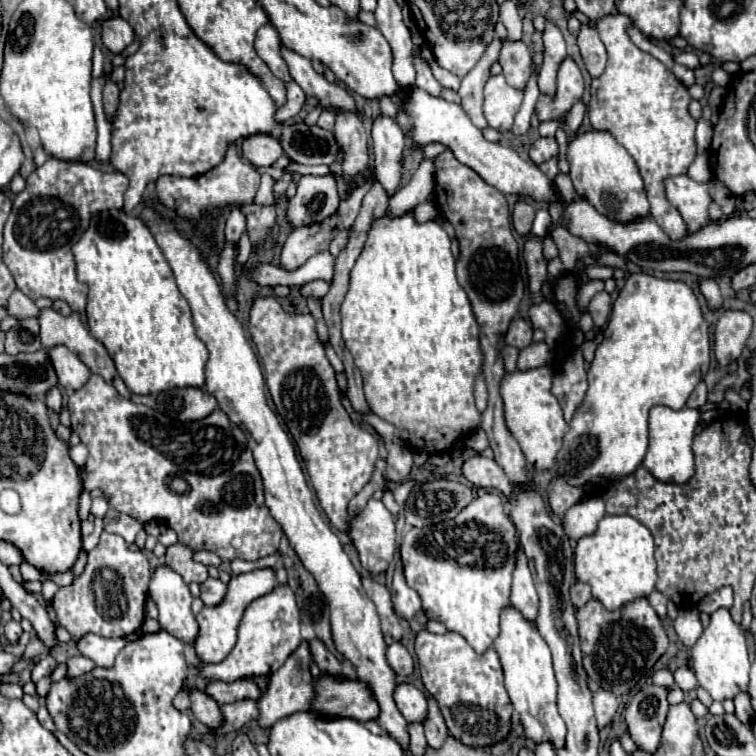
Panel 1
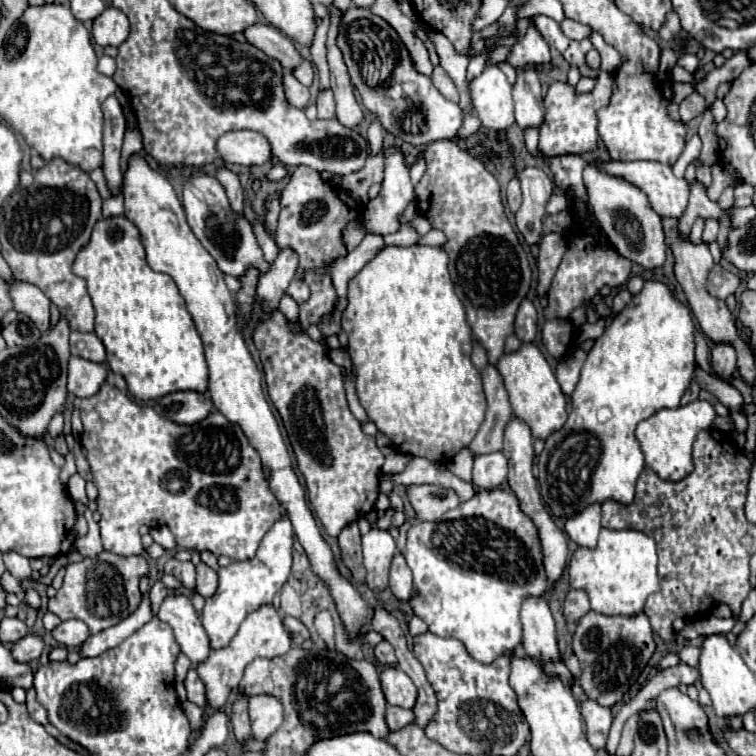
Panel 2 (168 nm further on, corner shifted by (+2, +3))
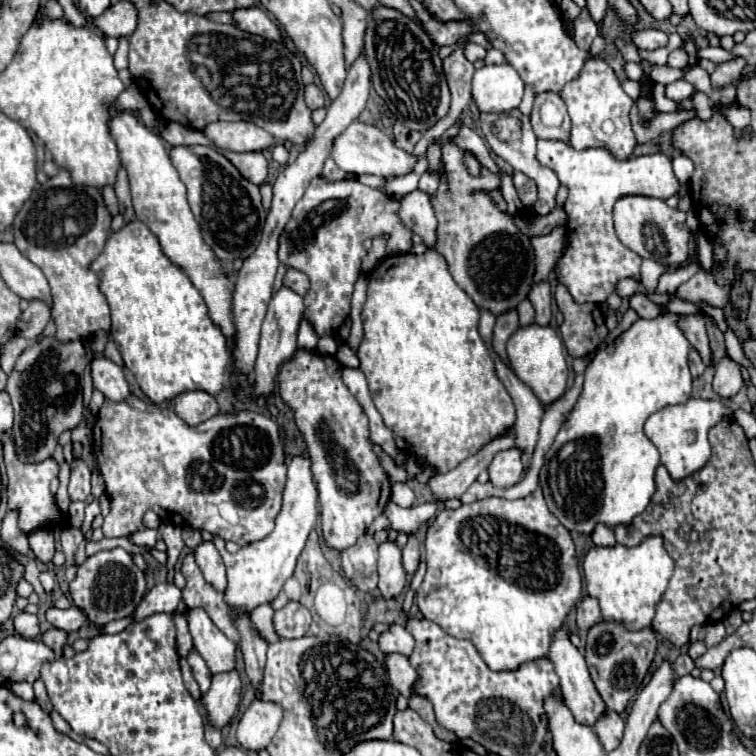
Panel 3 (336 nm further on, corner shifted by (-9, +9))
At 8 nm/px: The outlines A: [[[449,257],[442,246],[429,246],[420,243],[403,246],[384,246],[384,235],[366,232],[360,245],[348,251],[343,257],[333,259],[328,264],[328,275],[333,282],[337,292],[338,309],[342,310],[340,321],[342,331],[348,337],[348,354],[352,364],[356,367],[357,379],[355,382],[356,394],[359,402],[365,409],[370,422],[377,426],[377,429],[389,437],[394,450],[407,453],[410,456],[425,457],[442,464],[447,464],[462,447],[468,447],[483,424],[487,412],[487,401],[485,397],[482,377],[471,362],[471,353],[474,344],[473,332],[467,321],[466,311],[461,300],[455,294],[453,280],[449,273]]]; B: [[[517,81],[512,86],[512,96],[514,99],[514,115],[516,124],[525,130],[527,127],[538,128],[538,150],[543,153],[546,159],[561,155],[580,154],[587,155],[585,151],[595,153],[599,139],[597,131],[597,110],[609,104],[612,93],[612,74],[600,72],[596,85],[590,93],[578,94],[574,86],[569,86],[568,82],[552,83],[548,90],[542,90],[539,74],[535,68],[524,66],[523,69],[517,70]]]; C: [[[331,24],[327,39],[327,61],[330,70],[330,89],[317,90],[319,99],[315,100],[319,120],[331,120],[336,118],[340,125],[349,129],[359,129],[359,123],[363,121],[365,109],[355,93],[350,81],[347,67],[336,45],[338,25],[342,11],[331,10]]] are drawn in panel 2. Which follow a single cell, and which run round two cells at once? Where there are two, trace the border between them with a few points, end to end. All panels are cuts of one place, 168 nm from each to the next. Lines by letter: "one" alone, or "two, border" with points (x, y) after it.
A: two, border (384, 246), (348, 281), (344, 310)
B: two, border (544, 91), (542, 93), (544, 114), (538, 128)
C: two, border (330, 88), (333, 95), (335, 117)

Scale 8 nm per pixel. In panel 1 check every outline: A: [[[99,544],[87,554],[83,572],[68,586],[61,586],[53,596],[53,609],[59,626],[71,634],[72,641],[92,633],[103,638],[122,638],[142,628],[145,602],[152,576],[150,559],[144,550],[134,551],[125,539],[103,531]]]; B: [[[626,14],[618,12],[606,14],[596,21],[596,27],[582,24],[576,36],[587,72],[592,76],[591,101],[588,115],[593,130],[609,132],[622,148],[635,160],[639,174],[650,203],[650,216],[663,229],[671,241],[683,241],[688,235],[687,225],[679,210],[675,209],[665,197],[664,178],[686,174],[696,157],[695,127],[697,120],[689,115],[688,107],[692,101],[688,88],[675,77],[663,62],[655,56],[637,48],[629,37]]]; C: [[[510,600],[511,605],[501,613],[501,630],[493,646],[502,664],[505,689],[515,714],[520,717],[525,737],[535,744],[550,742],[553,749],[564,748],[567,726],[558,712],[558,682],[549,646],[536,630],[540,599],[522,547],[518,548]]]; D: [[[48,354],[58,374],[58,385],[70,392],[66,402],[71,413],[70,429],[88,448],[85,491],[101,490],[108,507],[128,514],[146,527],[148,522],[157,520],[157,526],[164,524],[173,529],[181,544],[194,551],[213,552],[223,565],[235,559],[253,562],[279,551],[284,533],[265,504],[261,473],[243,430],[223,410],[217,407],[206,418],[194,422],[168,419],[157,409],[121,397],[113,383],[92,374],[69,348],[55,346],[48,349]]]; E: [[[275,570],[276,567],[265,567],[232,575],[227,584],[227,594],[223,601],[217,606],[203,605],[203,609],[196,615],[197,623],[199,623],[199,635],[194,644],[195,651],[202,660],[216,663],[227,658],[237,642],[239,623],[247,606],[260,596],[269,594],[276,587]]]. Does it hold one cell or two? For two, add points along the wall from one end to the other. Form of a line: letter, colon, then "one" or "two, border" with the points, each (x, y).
A: one
B: two, border (596, 27), (598, 37), (604, 46), (607, 60), (604, 70), (597, 77), (592, 78)
C: two, border (511, 605), (523, 616), (535, 627)
D: two, border (92, 374), (85, 385), (70, 392)
E: one

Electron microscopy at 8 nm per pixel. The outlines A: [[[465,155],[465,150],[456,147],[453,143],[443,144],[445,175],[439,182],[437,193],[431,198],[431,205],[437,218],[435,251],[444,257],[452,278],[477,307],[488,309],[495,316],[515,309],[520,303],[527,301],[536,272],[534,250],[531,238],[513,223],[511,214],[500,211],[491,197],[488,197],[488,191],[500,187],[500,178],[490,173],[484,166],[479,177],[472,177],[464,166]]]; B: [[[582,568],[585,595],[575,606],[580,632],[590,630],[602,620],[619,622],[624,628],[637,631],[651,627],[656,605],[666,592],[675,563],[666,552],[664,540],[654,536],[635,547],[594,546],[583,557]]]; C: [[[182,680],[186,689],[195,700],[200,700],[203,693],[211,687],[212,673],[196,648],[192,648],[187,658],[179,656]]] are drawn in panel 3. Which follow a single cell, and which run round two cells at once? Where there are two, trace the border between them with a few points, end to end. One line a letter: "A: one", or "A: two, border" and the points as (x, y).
A: one
B: two, border (585, 594), (593, 596), (597, 600), (603, 619)
C: two, border (187, 658), (186, 662), (202, 693)

